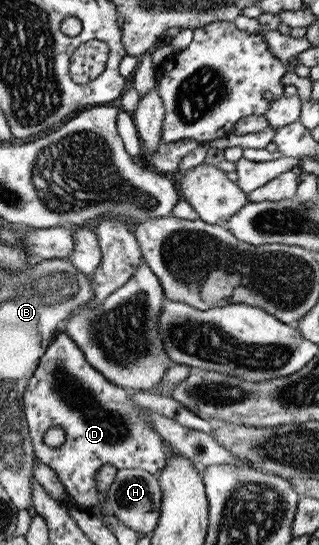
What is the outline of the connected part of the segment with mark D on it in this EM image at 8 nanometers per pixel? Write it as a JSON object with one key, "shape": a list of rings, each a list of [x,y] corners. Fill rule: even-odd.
{"shape":[[[56,331],[54,333],[52,341],[39,358],[33,374],[27,381],[22,401],[34,459],[49,467],[58,477],[63,484],[68,505],[88,509],[103,501],[103,496],[95,484],[95,473],[99,471],[101,465],[111,465],[117,470],[139,468],[157,476],[172,455],[173,450],[170,444],[147,424],[143,408],[133,404],[129,393],[131,391],[112,385],[105,377],[94,371],[85,361],[77,345],[64,332]],[[53,426],[59,426],[65,431],[64,445],[49,449],[41,443],[41,437],[49,427]]]}

